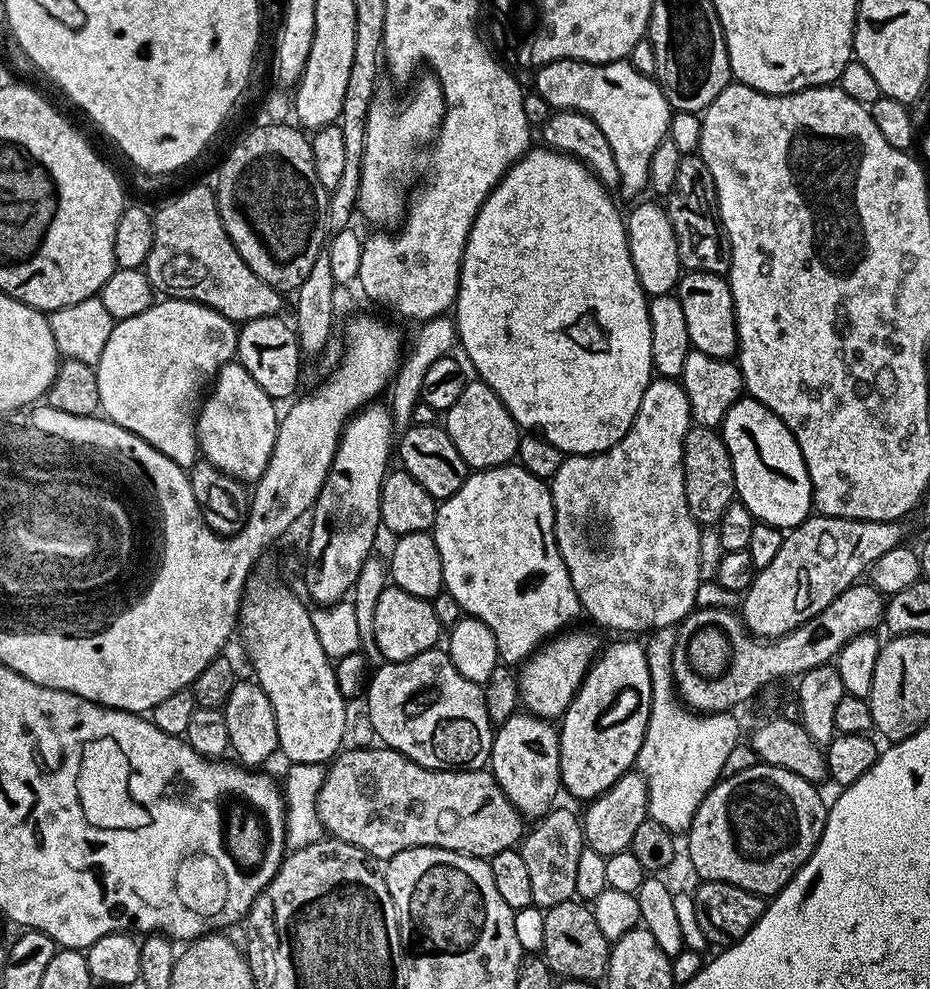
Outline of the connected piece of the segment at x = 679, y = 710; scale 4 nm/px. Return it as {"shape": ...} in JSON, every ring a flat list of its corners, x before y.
{"shape":[[668,627,655,629,645,643,647,666,651,678,651,712,647,723,646,737,643,738,642,749,636,755,635,769,647,783,649,819,661,824,673,834,687,833,692,825,693,816,702,798,712,788,714,781,721,777,720,770,729,760,739,738,740,726,732,712,717,712,700,715,690,711,680,700,672,679,672,630]]}

